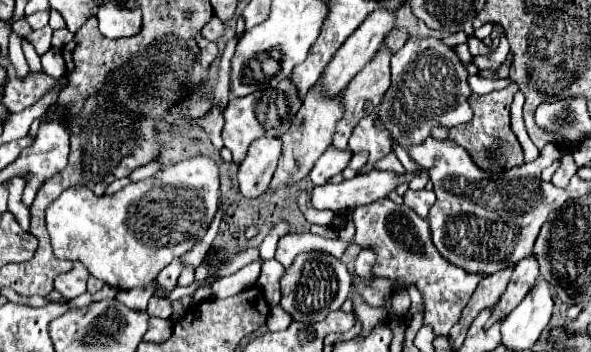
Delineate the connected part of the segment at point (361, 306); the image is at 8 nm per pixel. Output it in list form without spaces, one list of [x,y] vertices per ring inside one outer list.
[[[352,294],[352,298],[354,298],[354,314],[362,322],[362,336],[364,336],[386,316],[386,308],[370,306],[368,302],[362,300],[360,294]]]

